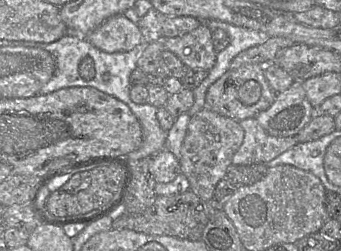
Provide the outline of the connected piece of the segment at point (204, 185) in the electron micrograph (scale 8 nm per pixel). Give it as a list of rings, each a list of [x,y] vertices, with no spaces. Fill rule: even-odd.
[[[204,107],[194,114],[188,124],[180,151],[180,166],[189,181],[190,190],[205,202],[212,202],[214,190],[220,180],[226,178],[232,158],[241,146],[244,130],[234,119],[222,116]]]

